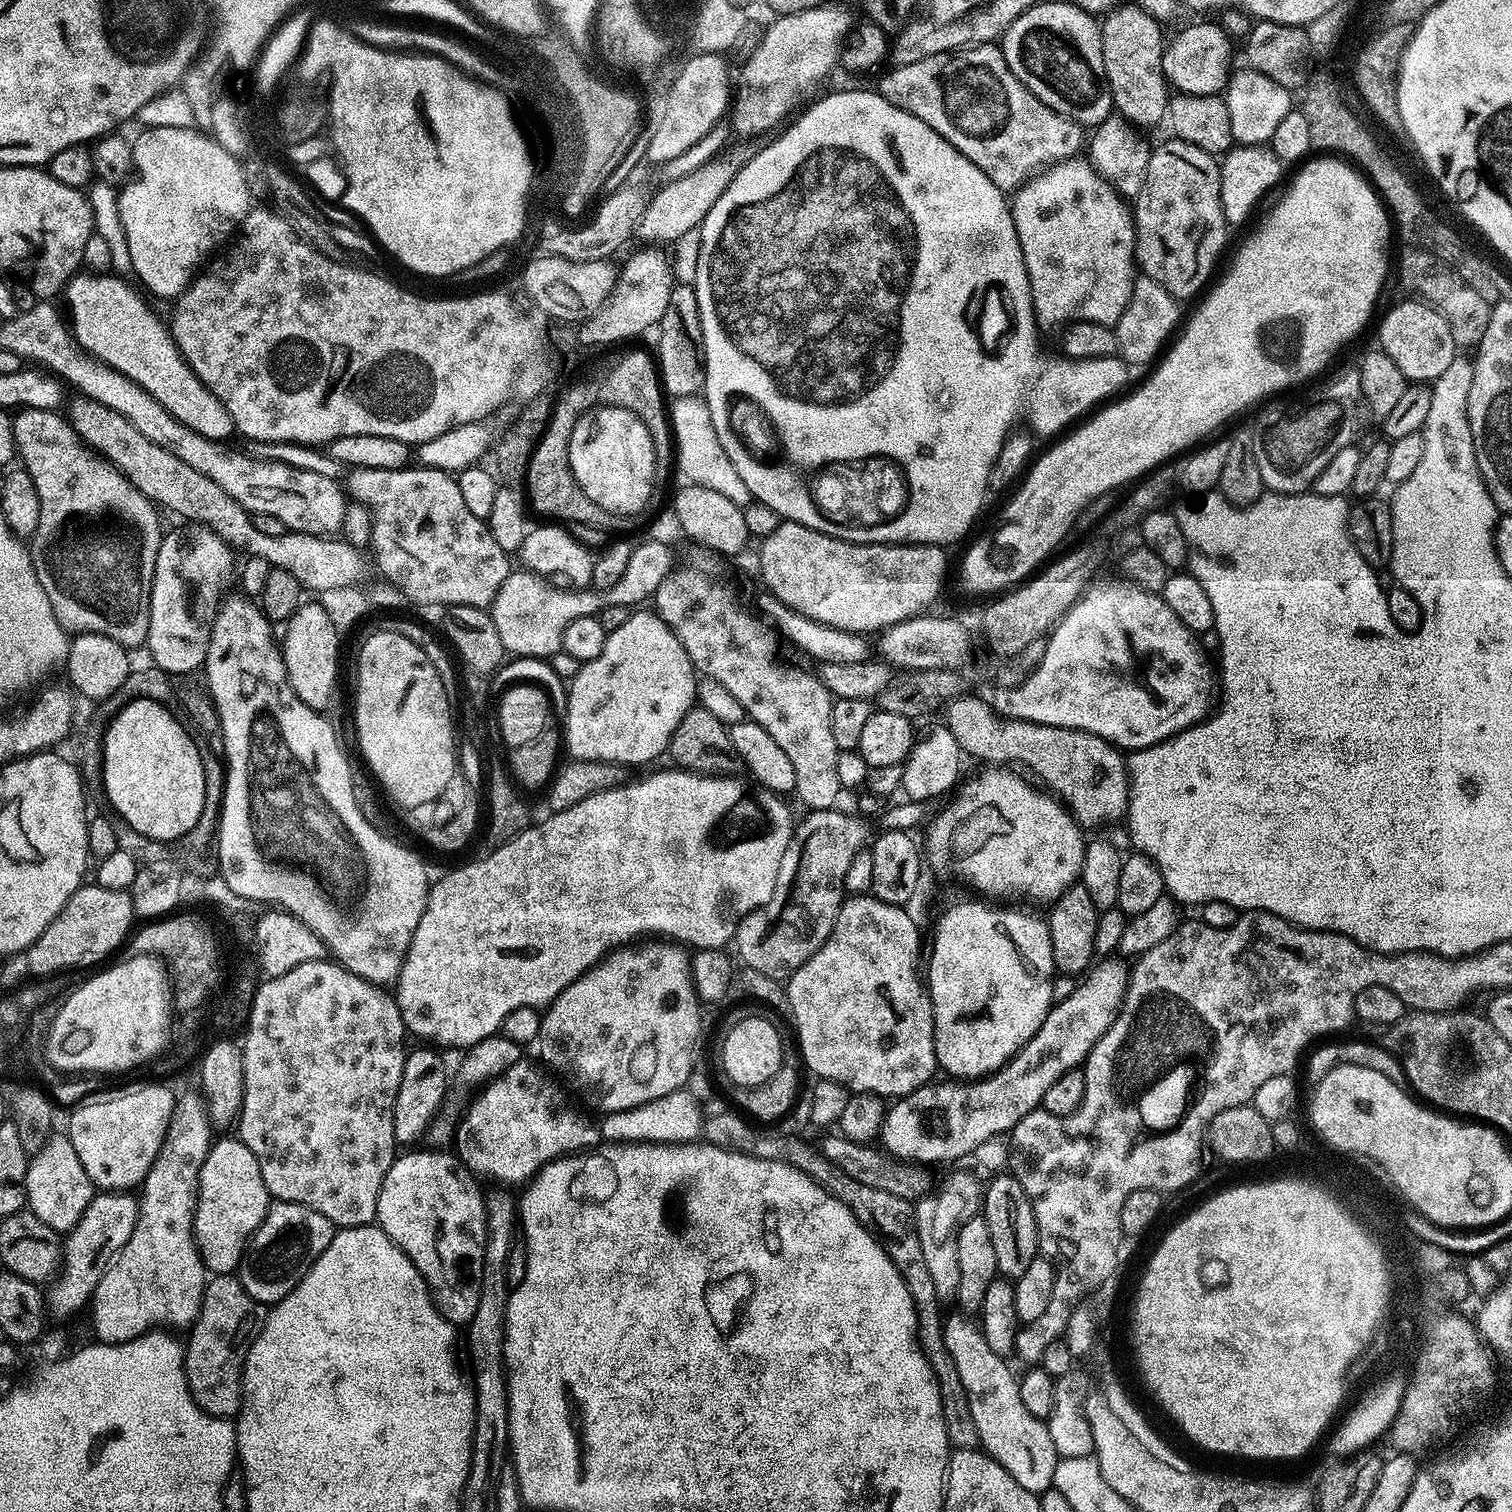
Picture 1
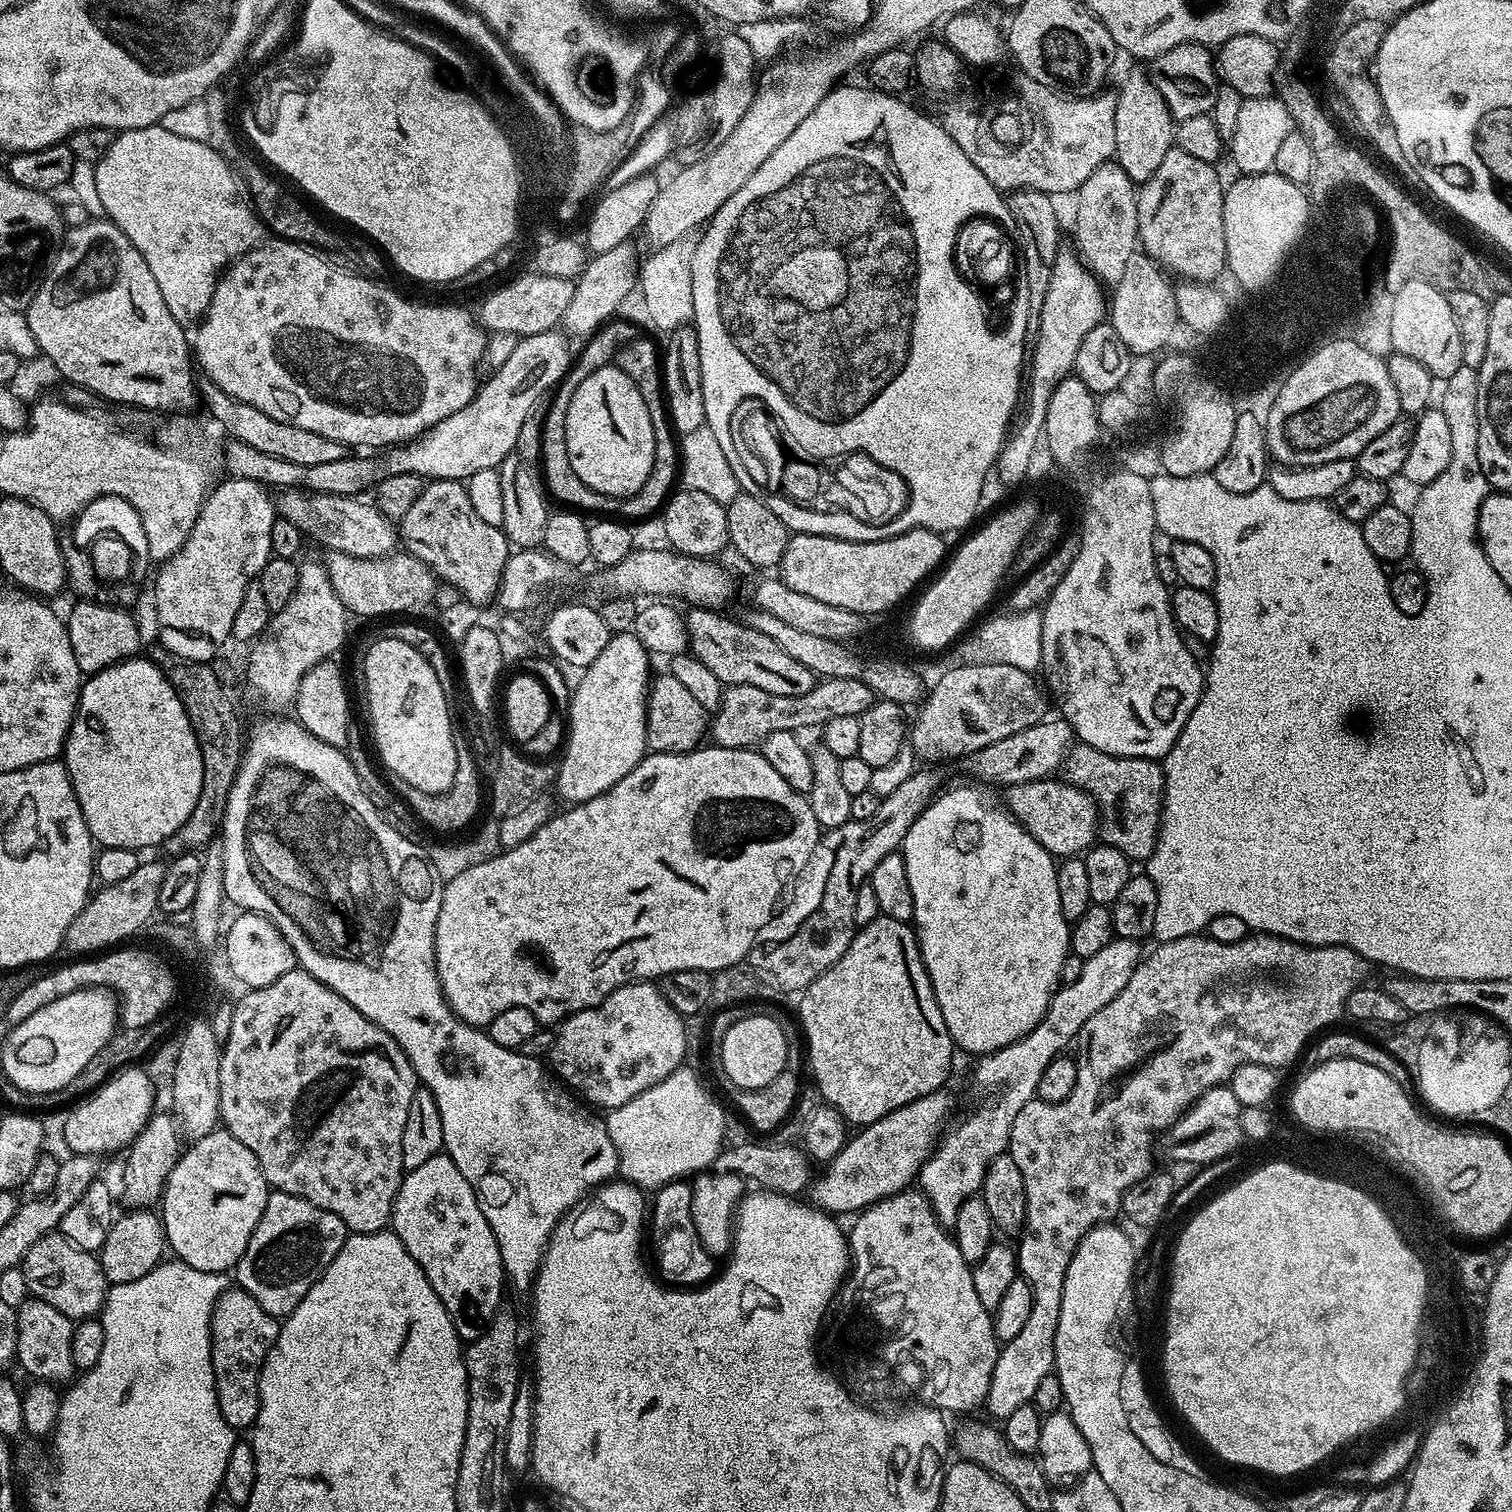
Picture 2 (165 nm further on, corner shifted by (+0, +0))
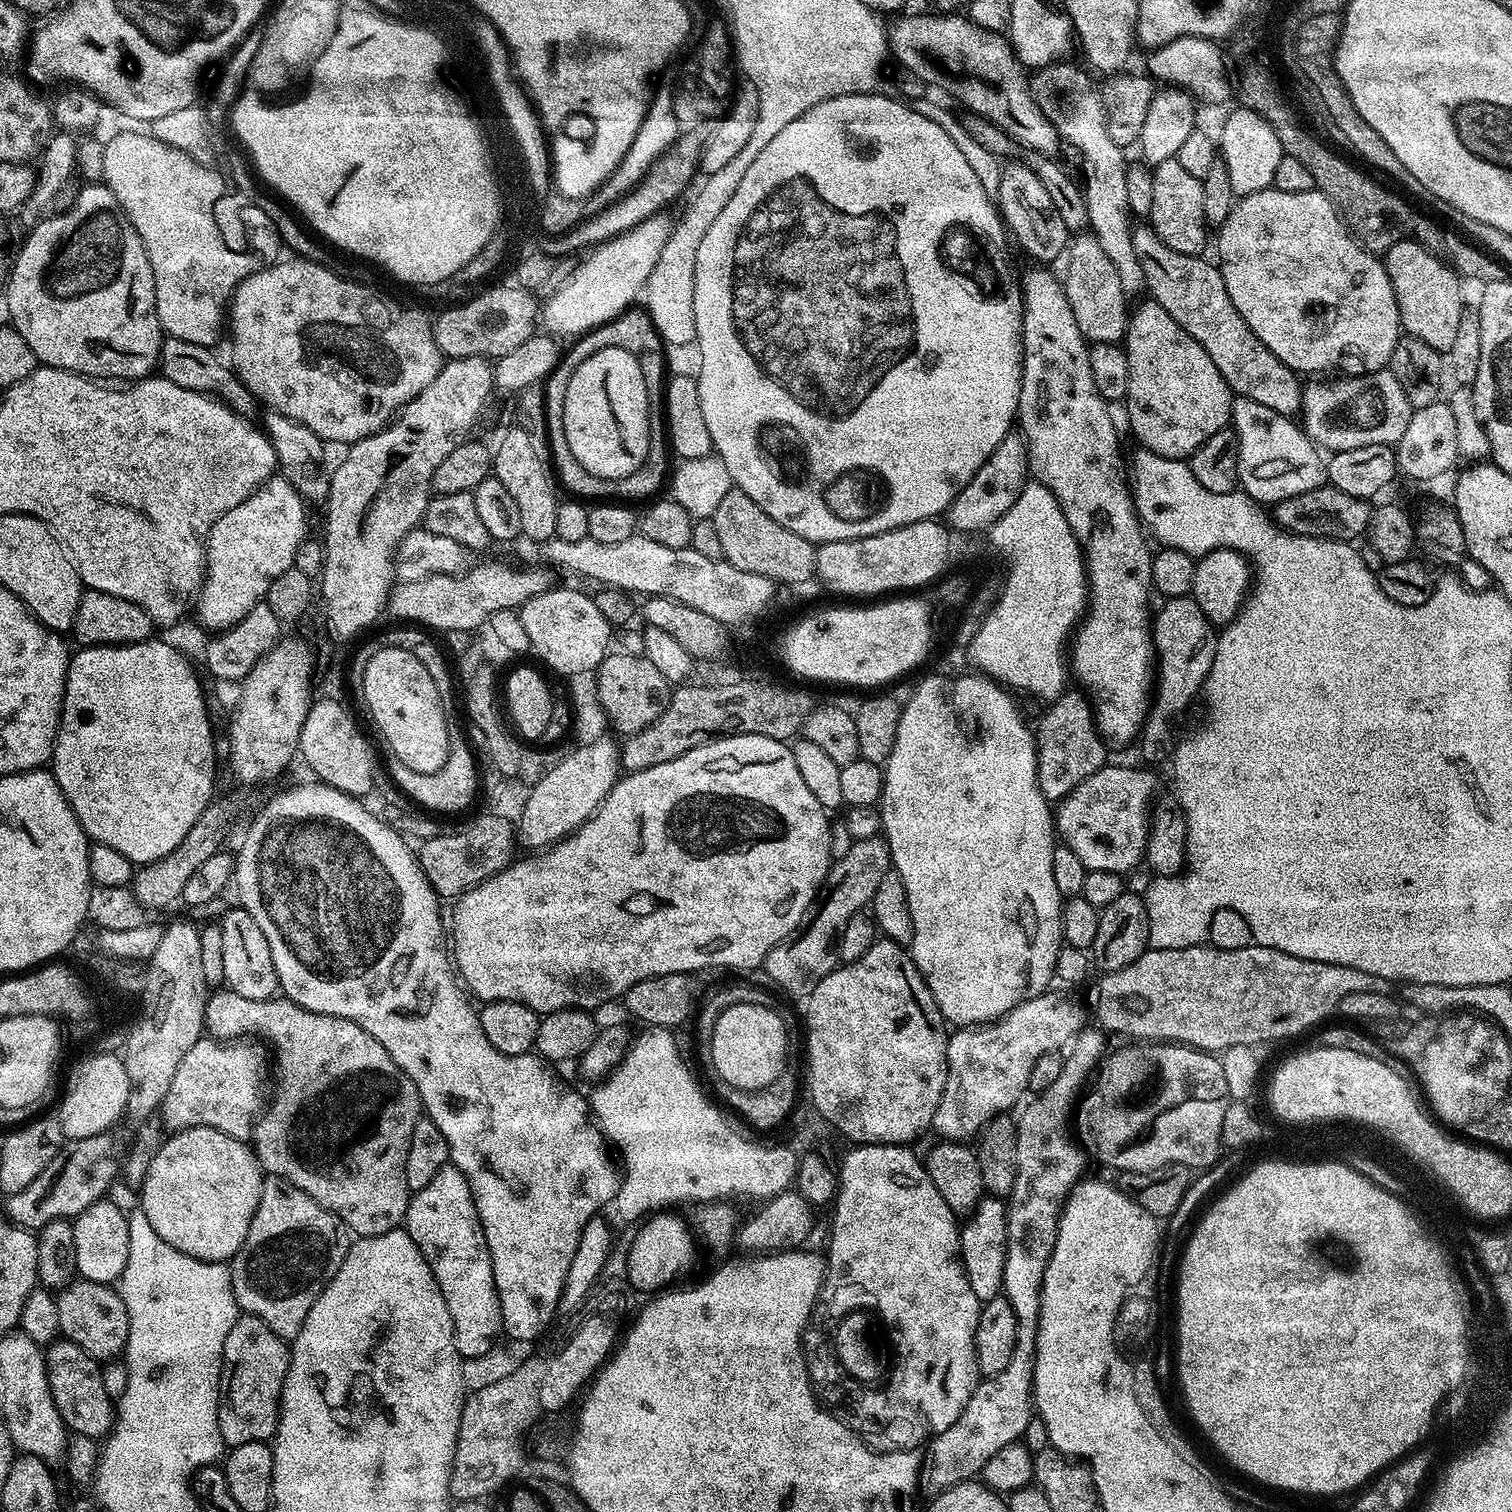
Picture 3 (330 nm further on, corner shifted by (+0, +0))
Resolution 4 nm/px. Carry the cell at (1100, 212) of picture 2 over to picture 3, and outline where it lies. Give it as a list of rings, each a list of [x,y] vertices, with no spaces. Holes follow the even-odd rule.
[[[1077,235],[1067,249],[1066,260],[1068,256],[1068,273],[1062,276],[1064,293],[1070,302],[1070,310],[1074,310],[1074,322],[1078,322],[1078,330],[1084,335],[1084,339],[1092,344],[1101,344],[1102,342],[1114,344],[1123,341],[1127,333],[1130,319],[1130,307],[1128,308],[1130,300],[1129,297],[1124,295],[1116,265],[1113,264],[1106,250],[1100,244],[1099,239],[1095,235],[1088,235]]]

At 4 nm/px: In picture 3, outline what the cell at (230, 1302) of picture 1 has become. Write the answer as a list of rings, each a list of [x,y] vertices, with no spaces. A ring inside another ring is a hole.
[[[247,1314],[237,1315],[230,1334],[224,1343],[224,1361],[220,1363],[220,1401],[218,1402],[218,1426],[229,1449],[246,1442],[268,1442],[276,1435],[276,1419],[280,1417],[280,1391],[288,1369],[289,1345],[262,1318]]]

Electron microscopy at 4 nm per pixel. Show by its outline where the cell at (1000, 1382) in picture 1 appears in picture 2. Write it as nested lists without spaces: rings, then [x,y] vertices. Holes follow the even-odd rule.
[[[919,1190],[895,1192],[893,1196],[888,1196],[885,1200],[880,1200],[878,1203],[863,1209],[853,1220],[856,1221],[852,1224],[852,1233],[849,1231],[846,1236],[850,1264],[860,1264],[860,1280],[864,1280],[864,1296],[868,1296],[868,1304],[872,1304],[875,1323],[892,1324],[892,1328],[900,1328],[900,1332],[904,1332],[904,1336],[912,1336],[912,1340],[916,1340],[916,1344],[920,1344],[920,1360],[924,1360],[924,1368],[928,1368],[928,1376],[932,1376],[931,1407],[944,1414],[949,1414],[948,1412],[968,1412],[971,1408],[978,1407],[979,1404],[981,1407],[988,1399],[990,1378],[994,1374],[998,1351],[998,1341],[992,1329],[992,1316],[989,1309],[984,1308],[982,1302],[978,1302],[978,1293],[974,1291],[972,1268],[962,1258],[955,1239],[949,1233],[948,1236],[944,1233],[947,1232],[945,1225],[937,1220],[930,1202],[924,1197],[924,1193]]]

